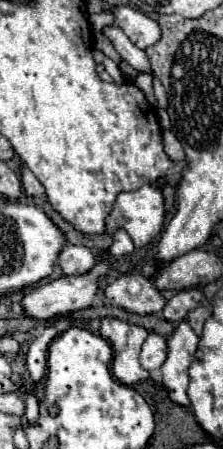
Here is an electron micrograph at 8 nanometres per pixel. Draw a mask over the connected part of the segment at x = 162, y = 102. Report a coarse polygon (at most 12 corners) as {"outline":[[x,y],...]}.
{"outline":[[153,76],[153,88],[158,108],[168,106],[167,92],[157,76]]}

